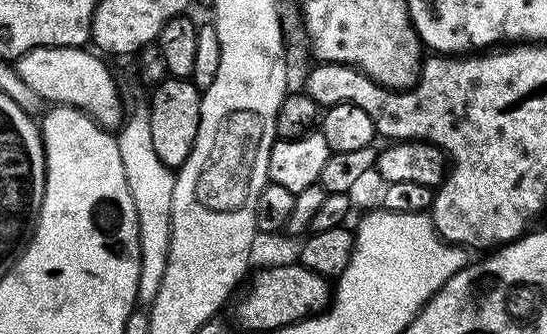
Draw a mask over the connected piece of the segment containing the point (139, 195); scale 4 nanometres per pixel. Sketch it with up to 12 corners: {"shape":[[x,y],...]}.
{"shape":[[149,109],[118,130],[137,211],[137,299],[160,289],[171,242],[175,173],[153,151]]}

